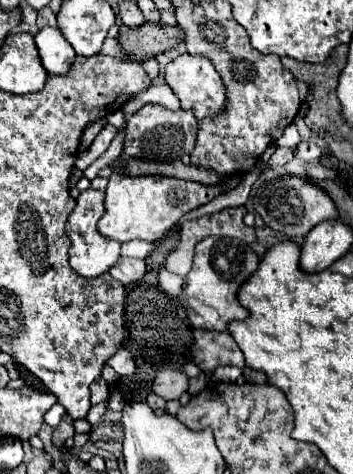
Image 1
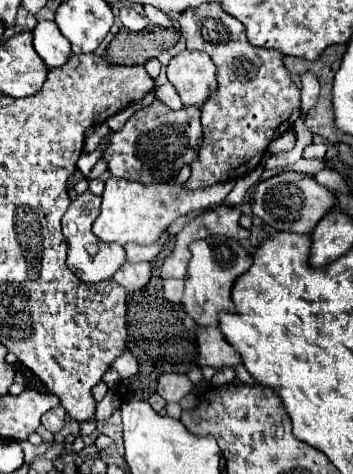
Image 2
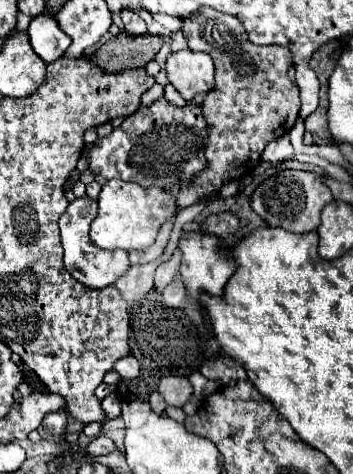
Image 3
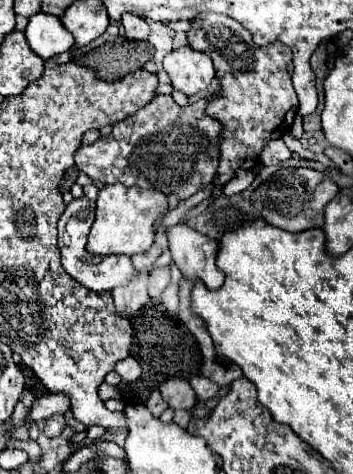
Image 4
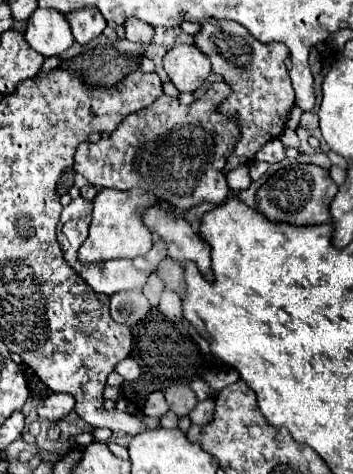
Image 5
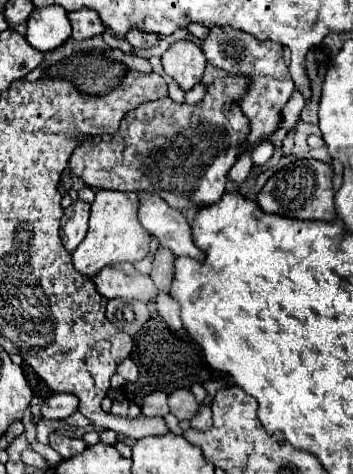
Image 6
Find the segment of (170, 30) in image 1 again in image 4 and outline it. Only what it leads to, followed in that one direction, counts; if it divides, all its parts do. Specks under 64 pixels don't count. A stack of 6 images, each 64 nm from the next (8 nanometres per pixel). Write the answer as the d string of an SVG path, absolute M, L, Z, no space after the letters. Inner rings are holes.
M122 42L122 44L104 44L96 50L82 52L72 48L72 62L90 68L104 82L120 80L126 74L140 70L144 62L152 58L152 46L148 42Z

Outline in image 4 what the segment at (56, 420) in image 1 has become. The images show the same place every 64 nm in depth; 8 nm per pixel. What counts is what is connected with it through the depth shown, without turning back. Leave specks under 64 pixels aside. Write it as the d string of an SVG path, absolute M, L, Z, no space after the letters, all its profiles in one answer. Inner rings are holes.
M52 416L46 420L46 430L50 432L50 436L58 436L64 430L64 418L62 416Z

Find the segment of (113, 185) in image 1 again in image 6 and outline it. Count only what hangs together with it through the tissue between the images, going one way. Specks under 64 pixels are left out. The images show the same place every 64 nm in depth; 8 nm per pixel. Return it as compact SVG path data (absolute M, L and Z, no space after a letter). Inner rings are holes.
M96 190L96 200L90 210L90 228L86 238L72 252L74 268L86 276L96 276L102 268L116 262L136 262L142 260L150 250L150 234L138 222L138 198L136 192L118 192L118 190Z

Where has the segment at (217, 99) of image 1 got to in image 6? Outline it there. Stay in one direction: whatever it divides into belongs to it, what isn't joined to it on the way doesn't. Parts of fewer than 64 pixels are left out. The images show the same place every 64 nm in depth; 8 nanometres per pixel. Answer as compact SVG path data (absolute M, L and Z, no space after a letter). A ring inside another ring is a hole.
M176 40L162 54L162 66L168 76L172 76L182 90L190 90L202 80L206 56L202 48L190 40Z

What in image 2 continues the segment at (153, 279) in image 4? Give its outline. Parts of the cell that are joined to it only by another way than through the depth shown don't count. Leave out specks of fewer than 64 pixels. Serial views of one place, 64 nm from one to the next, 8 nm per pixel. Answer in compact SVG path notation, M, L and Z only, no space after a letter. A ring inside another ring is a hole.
M178 240L174 252L164 260L160 268L160 278L182 278L186 274L186 266L190 260L188 244L194 240Z

